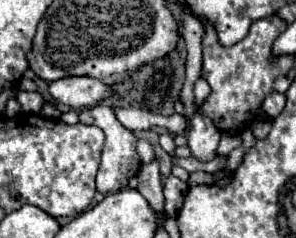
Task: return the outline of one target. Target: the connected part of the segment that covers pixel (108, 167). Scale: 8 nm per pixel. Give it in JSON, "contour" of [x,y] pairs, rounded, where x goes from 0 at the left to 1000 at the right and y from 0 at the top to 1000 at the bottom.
{"contour":[[[334,437],[334,445],[314,445],[314,454],[287,454],[267,471],[267,504],[280,521],[307,521],[307,529],[328,529],[355,555],[355,613],[348,613],[348,647],[341,647],[341,689],[334,689],[334,723],[328,723],[328,798],[355,824],[355,815],[375,815],[375,807],[395,807],[395,798],[416,798],[429,790],[436,756],[470,723],[470,697],[476,697],[476,672],[456,639],[456,563],[443,546],[429,546],[382,479],[382,454],[375,445],[355,445],[355,437]]]}

